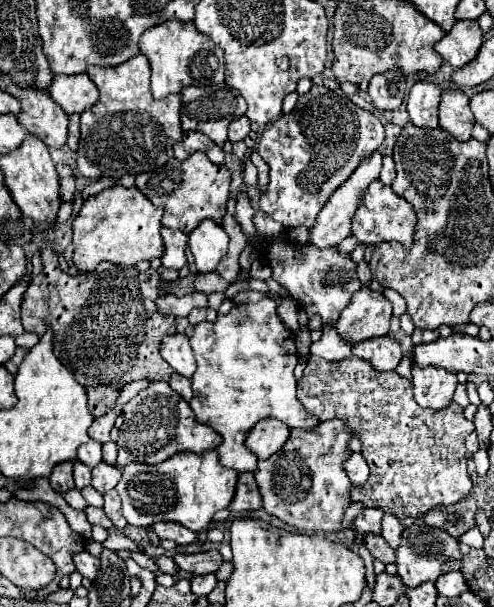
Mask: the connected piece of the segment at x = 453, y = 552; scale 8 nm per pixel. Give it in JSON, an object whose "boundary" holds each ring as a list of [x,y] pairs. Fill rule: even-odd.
{"boundary":[[[415,522],[409,528],[405,528],[401,536],[401,544],[395,550],[395,554],[397,554],[399,578],[407,588],[415,588],[423,582],[435,582],[441,574],[461,568],[461,552],[457,540],[453,540],[447,532],[439,528],[431,528],[423,522]]]}

